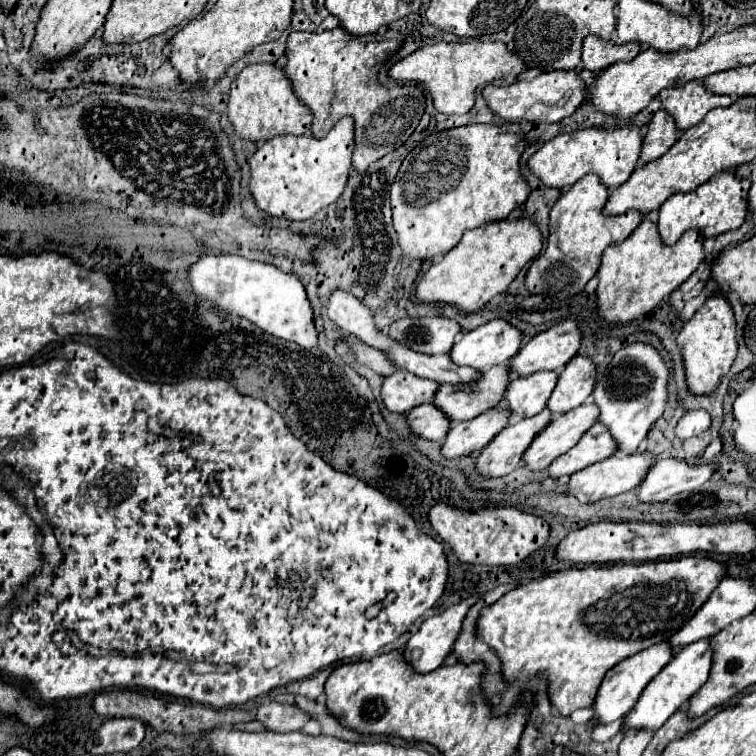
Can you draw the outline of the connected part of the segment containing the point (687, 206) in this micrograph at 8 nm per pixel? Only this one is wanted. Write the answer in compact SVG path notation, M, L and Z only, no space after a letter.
M723 172L721 176L713 176L709 182L701 184L695 192L689 194L673 194L665 204L659 208L657 230L663 244L673 246L683 232L697 228L705 238L715 238L723 232L735 230L743 224L747 216L747 192L751 182L737 178L733 172Z

